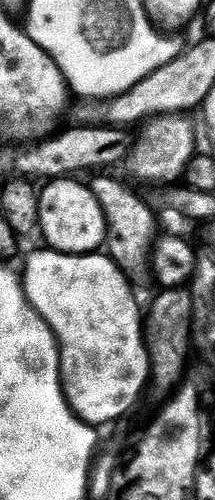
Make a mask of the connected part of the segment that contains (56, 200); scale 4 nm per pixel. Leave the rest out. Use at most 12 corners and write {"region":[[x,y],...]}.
{"region":[[76,178],[39,189],[40,229],[51,251],[105,247],[98,198]]}

